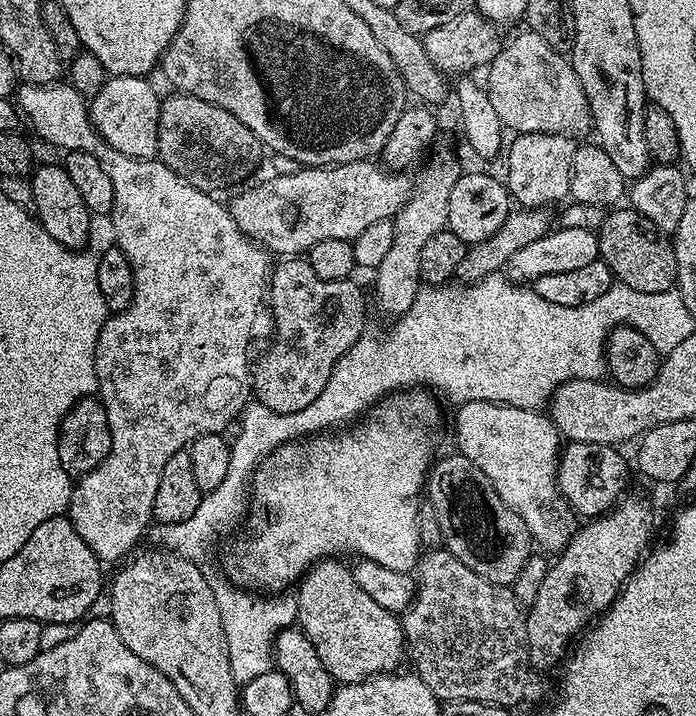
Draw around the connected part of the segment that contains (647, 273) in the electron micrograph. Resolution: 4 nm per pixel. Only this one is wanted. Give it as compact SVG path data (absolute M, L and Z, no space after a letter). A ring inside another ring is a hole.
M616 206L605 215L598 235L600 259L610 266L613 277L619 283L630 286L630 290L642 290L642 294L670 292L676 288L676 245L665 233L656 229L650 218L638 214L631 206Z

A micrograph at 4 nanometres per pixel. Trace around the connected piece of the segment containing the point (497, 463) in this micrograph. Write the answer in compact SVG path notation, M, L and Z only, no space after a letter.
M481 400L461 404L455 412L459 455L470 458L490 478L498 498L526 522L526 530L530 530L537 549L548 554L563 552L577 530L578 516L556 487L562 437L551 415Z

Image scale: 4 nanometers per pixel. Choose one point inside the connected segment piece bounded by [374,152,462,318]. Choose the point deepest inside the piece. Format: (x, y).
(398, 281)

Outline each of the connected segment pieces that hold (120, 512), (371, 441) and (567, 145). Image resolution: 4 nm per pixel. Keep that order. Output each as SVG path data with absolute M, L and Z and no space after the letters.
M70 83L24 84L15 93L14 100L23 119L28 119L29 126L46 143L53 144L56 148L64 148L63 150L68 152L94 154L94 158L98 158L98 162L102 162L102 170L106 170L110 182L114 182L114 206L110 213L110 221L112 220L112 232L116 235L115 247L120 248L122 254L126 254L126 258L134 270L134 298L126 310L111 313L98 334L96 392L100 403L104 405L106 410L106 422L110 422L110 450L106 454L106 458L102 458L102 462L97 468L90 470L73 483L72 497L68 502L66 519L72 523L74 530L78 530L82 542L86 542L86 546L90 546L90 550L94 550L94 554L100 561L116 560L115 562L120 562L137 547L135 544L139 542L140 535L143 537L149 527L152 520L152 507L154 506L154 490L158 490L158 478L162 478L162 466L166 466L166 461L174 454L185 451L188 445L193 444L202 434L223 433L224 427L232 419L233 423L249 403L250 397L253 395L253 365L250 360L248 364L248 339L251 338L252 327L256 324L256 315L260 312L260 303L263 300L265 303L266 293L270 288L274 260L268 249L261 248L256 241L251 240L243 232L238 226L238 222L234 222L231 211L225 205L223 208L216 201L217 197L213 193L203 192L194 186L190 186L190 182L186 182L186 178L174 174L174 170L167 168L158 158L139 160L138 158L130 158L126 154L118 154L118 150L114 150L97 134L92 121L88 119L89 101Z
M419 386L393 391L377 400L359 422L343 430L333 431L331 434L312 434L307 438L291 441L282 445L281 448L274 449L266 459L261 460L256 471L252 473L250 481L250 507L246 512L248 540L241 542L239 558L236 562L241 576L252 584L270 588L269 591L276 594L284 590L287 584L295 585L313 564L318 563L319 560L339 557L341 555L339 552L357 552L355 554L357 557L378 562L378 566L390 566L390 570L411 573L417 567L422 555L422 545L418 538L419 508L430 471L430 461L433 459L432 448L428 445L428 435L431 434L432 427L440 420L440 408L436 405L435 399L437 400L437 397L431 391Z
M521 132L511 137L506 148L506 183L509 197L519 207L548 208L569 195L572 163L578 147L577 141L572 140L575 139L563 132Z

